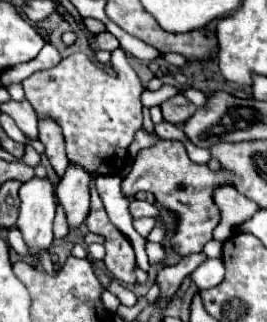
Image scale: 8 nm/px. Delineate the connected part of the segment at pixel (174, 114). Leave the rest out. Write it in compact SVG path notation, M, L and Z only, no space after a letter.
M175 95L161 105L163 121L173 123L173 125L183 125L195 113L195 109L197 107L193 103L189 103L183 95Z

